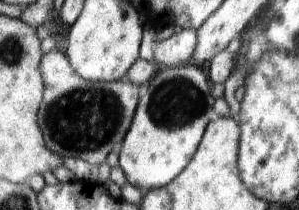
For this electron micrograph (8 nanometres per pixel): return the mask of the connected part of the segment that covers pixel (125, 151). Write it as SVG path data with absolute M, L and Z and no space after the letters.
M195 63L181 66L159 66L149 83L141 87L142 96L134 124L117 151L119 166L128 183L142 191L162 189L171 184L193 160L202 142L203 131L213 111L213 95L207 77Z

